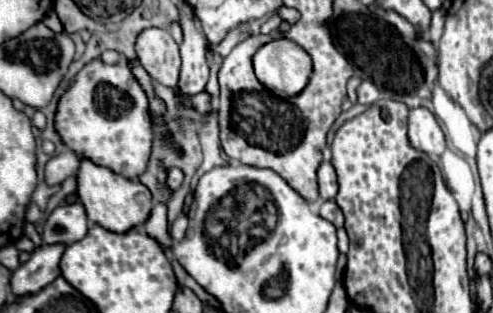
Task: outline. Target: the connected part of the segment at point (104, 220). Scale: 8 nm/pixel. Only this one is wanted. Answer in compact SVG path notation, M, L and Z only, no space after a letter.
M79 157L77 195L87 211L87 217L93 223L97 223L109 231L117 231L117 233L129 231L131 227L145 223L145 219L149 217L149 211L153 207L151 193L145 185L141 185L139 181L129 181L129 179L113 173L107 167L99 167L87 157Z

